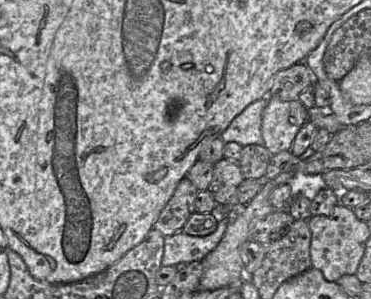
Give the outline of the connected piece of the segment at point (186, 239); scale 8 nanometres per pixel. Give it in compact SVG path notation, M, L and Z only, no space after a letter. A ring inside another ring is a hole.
M221 218L216 230L207 236L191 236L183 231L165 236L162 266L185 265L202 261L222 240L228 226L228 219Z

